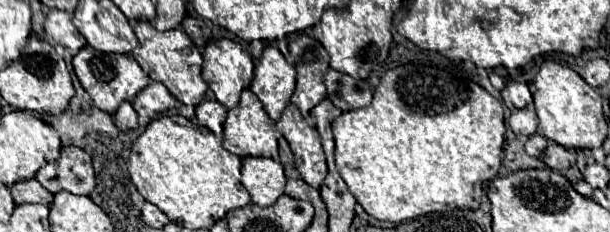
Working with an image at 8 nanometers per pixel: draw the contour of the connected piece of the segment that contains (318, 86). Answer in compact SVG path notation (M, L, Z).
M303 34L289 44L289 60L297 72L296 87L293 96L291 96L291 103L295 104L301 110L301 114L313 124L313 120L309 116L311 108L327 98L327 88L323 84L323 76L329 70L329 54L325 52L325 48L315 38Z

